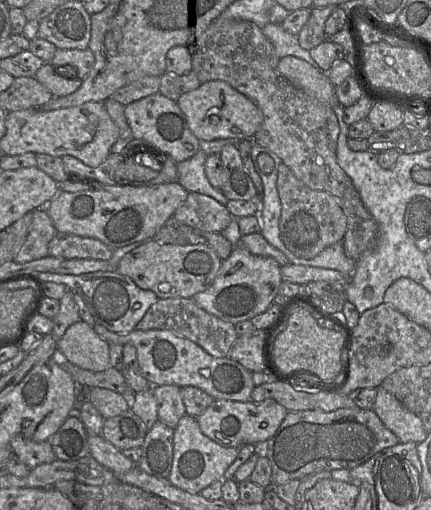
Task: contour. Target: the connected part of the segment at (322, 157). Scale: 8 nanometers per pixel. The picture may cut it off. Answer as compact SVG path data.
M220 17L204 37L189 46L189 53L193 71L201 83L214 80L224 81L247 96L260 108L264 119L254 136L257 144L275 153L296 178L309 188L325 191L337 199L347 218L347 230L342 240L346 256L358 261L364 253L374 249L378 240L377 223L364 206L351 179L337 161L336 149L340 128L333 107L316 99L309 92L294 86L278 72L280 58L262 29L253 22Z

